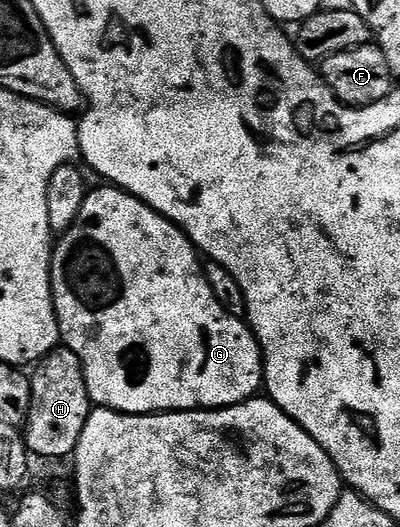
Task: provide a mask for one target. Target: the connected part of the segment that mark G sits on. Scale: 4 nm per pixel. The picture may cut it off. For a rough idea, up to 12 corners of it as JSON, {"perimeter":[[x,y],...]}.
{"perimeter":[[93,187],[52,249],[93,405],[229,408],[260,343],[196,245]]}

